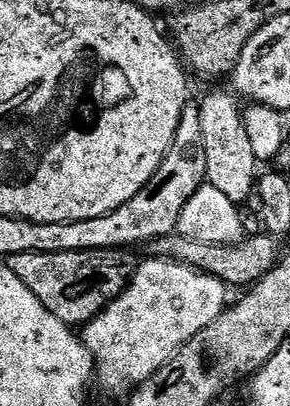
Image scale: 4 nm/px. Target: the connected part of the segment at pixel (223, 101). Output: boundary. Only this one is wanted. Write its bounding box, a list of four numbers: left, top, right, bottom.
[198,90,260,204]

